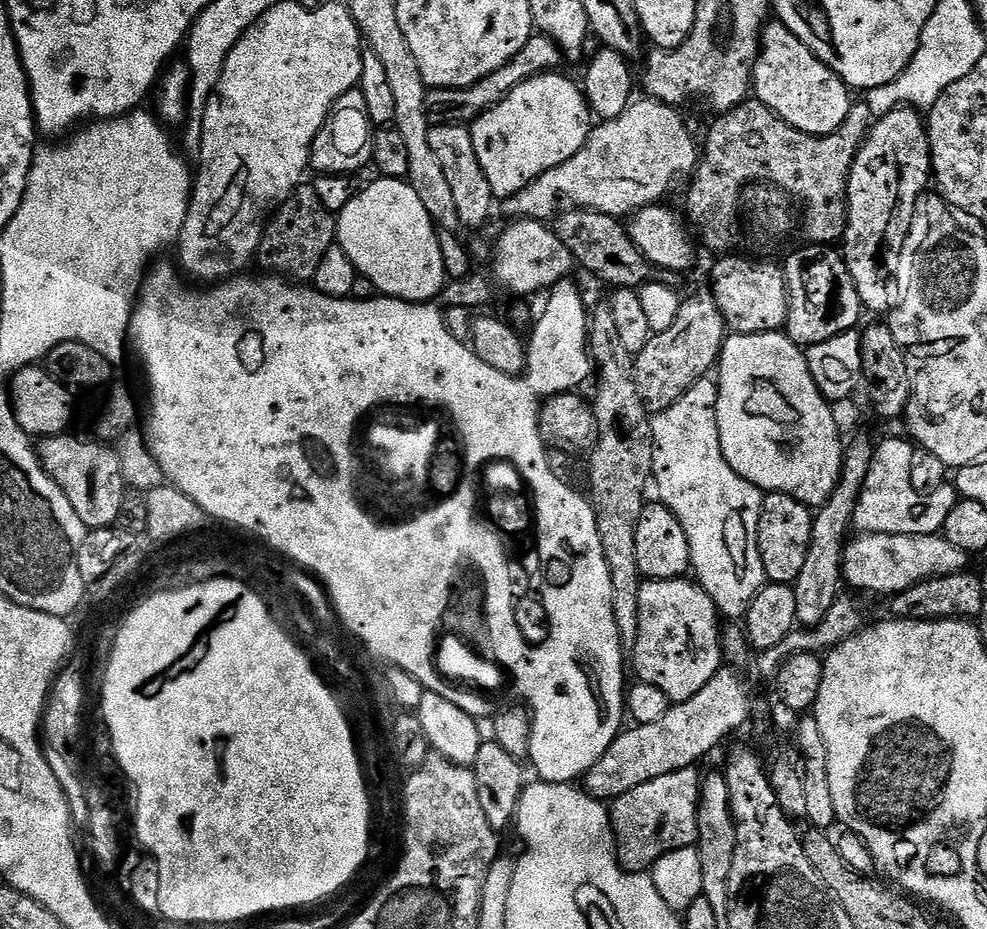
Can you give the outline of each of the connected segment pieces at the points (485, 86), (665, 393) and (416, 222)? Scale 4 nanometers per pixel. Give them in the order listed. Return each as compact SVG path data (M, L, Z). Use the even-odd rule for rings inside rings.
M533 34L526 42L526 46L522 46L522 50L518 50L518 54L514 54L510 63L506 66L498 66L498 70L494 70L492 74L486 74L486 78L482 78L477 84L471 84L465 88L431 89L426 98L428 123L432 126L437 124L471 125L472 121L478 119L483 112L490 110L498 102L502 102L502 98L506 98L506 94L510 94L510 90L514 90L514 86L535 76L540 76L544 72L559 69L561 67L560 60L562 61L561 50L550 37Z
M711 291L696 292L689 300L687 297L680 305L674 326L655 333L634 357L640 397L649 409L658 413L674 406L674 402L694 386L694 382L705 379L711 373L708 371L717 367L725 339L724 315L720 313Z
M376 178L373 184L365 188L363 185L336 216L336 244L344 251L346 258L354 262L357 273L374 282L380 296L422 304L435 301L445 289L446 277L437 225L430 218L426 206L422 206L422 198L414 194L407 179Z

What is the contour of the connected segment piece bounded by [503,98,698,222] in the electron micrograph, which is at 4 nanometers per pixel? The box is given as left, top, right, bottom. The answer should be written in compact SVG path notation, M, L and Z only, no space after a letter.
M643 99L629 104L618 118L597 123L574 158L554 170L546 170L546 174L530 181L518 194L507 197L503 204L508 218L548 222L561 211L560 203L569 209L590 208L624 218L663 201L672 183L695 169L698 140L696 144L673 105Z

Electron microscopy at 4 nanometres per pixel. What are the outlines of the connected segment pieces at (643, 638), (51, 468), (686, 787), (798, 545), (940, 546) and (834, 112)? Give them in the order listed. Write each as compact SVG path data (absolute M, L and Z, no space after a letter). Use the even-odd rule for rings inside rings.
M677 578L674 580L649 580L645 579L640 585L638 594L638 638L630 648L630 664L636 667L639 683L656 686L668 696L672 704L681 704L722 667L722 621L721 613L710 598L706 589L692 578Z
M65 434L63 436L45 436L35 445L40 465L44 472L70 498L74 514L82 518L89 530L94 528L111 528L117 523L123 508L126 485L122 466L118 462L115 447L95 438L83 440L80 436Z
M695 767L683 768L674 774L662 774L662 778L654 778L650 782L646 782L642 786L634 786L634 790L630 790L626 794L622 794L618 799L611 801L610 815L612 818L612 834L616 837L616 858L620 861L621 868L627 868L629 872L642 872L651 869L653 864L663 858L666 854L670 854L679 848L691 848L698 840L698 806L700 805L700 785L702 783L701 773L696 773Z
M769 492L764 496L758 522L758 546L764 575L773 584L795 585L798 574L810 550L810 534L814 512L809 505L798 502L784 492Z
M856 534L844 546L843 583L852 588L865 588L880 596L891 598L910 586L921 584L934 576L949 576L969 567L969 553L958 550L943 535L911 536L910 534Z
M769 22L760 33L760 51L752 67L752 87L755 99L778 114L790 126L811 136L825 136L850 114L853 93L838 74L834 74L785 24Z

